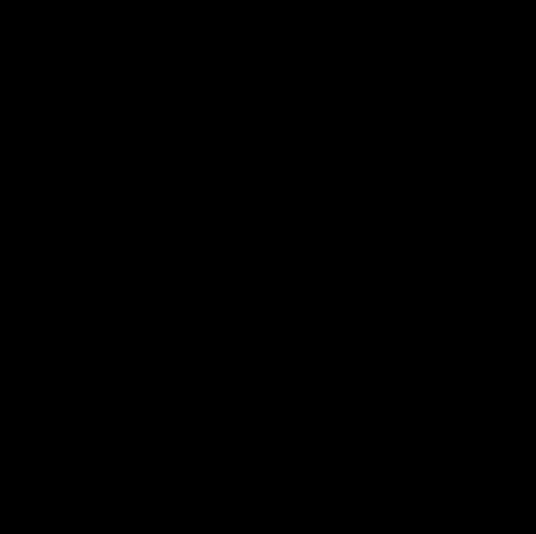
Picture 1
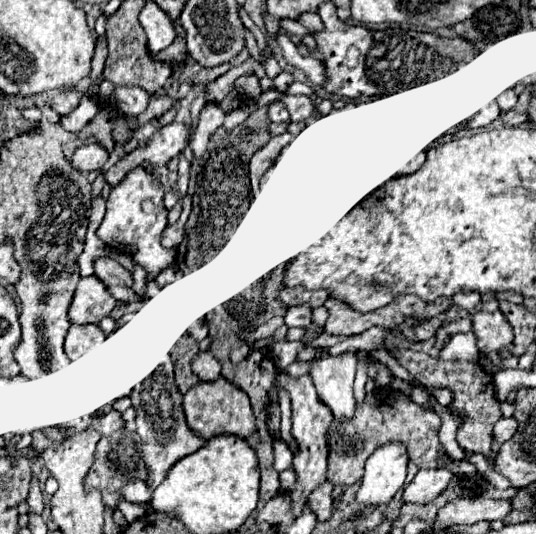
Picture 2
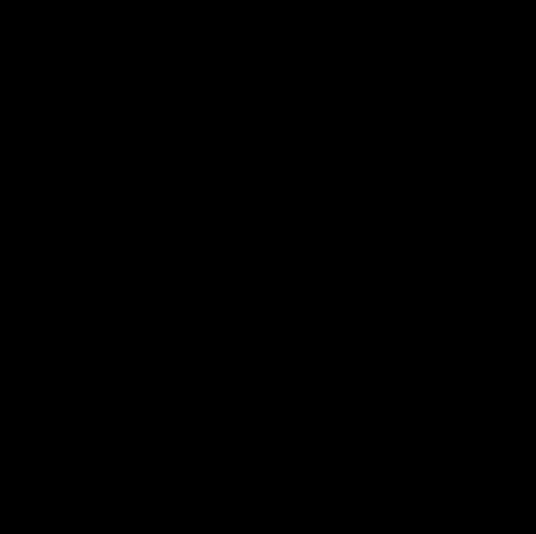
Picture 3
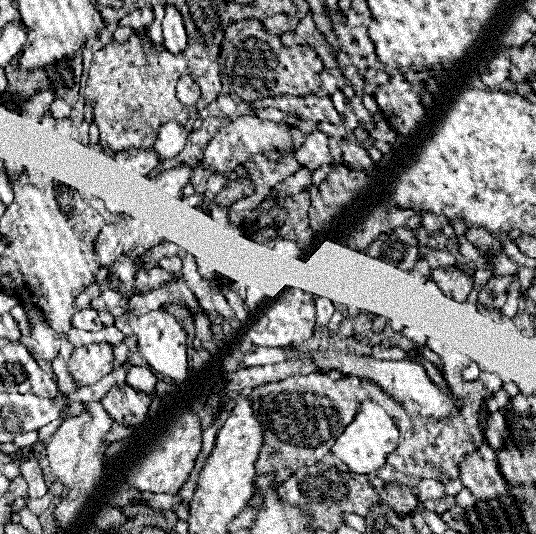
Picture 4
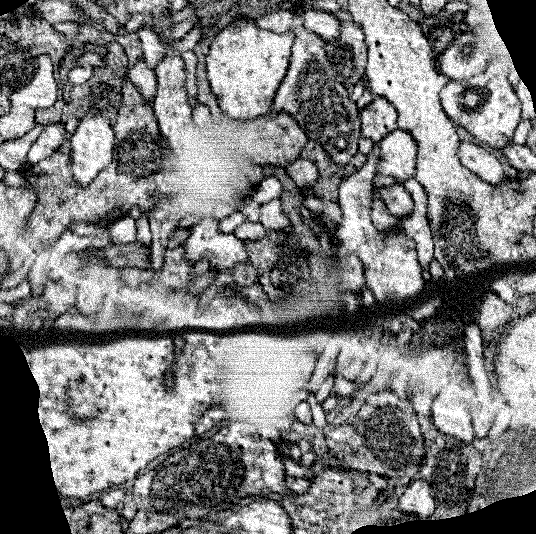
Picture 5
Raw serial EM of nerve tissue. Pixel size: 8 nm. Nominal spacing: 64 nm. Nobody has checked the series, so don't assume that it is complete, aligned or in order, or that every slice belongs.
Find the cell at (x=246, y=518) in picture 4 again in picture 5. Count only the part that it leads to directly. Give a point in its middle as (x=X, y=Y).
(x=145, y=79)

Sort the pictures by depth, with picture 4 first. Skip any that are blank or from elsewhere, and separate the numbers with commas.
4, 5, 2

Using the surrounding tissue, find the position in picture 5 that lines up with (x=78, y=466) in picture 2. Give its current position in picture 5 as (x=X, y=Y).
(x=377, y=27)

